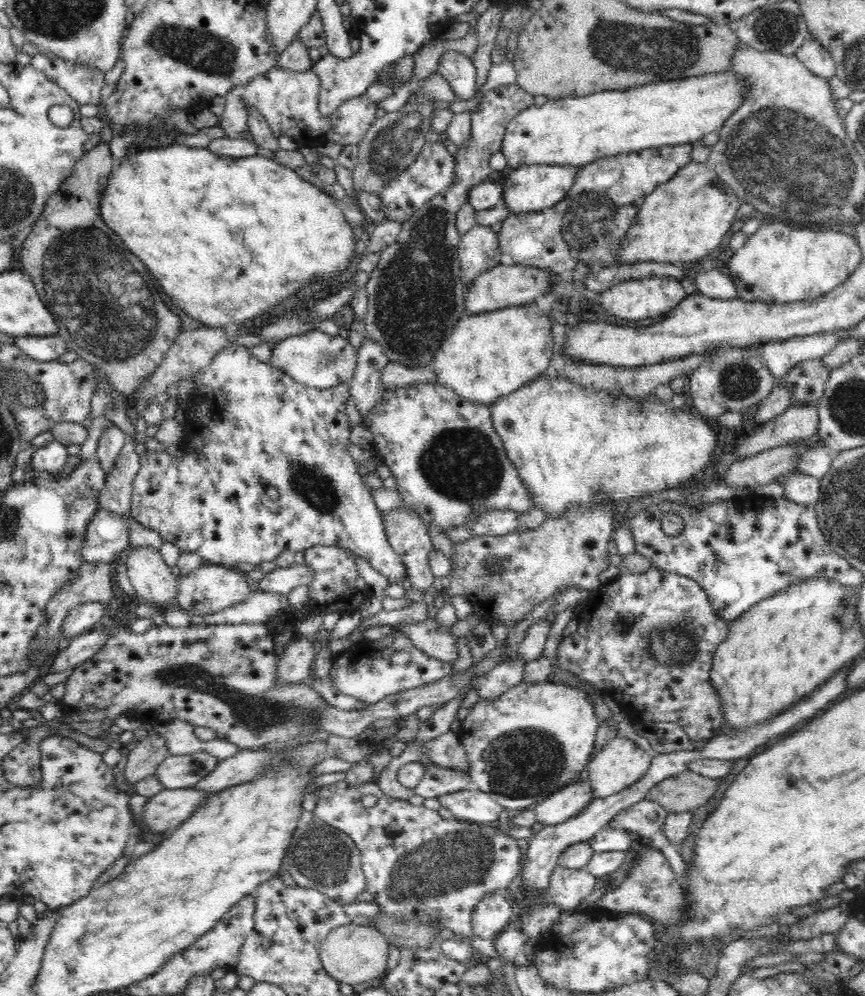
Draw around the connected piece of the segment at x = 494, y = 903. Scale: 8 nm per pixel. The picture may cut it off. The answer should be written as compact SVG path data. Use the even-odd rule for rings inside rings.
M490 894L476 906L472 917L472 932L478 938L494 940L503 926L508 924L512 914L509 902L502 900L498 894Z

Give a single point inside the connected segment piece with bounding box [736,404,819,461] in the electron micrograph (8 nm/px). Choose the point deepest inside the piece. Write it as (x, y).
(799, 422)

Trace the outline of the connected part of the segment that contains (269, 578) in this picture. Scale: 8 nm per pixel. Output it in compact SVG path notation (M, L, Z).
M305 562L282 568L277 567L274 571L266 573L265 577L259 582L257 590L265 593L276 593L288 595L297 586L309 586L315 579L315 571Z

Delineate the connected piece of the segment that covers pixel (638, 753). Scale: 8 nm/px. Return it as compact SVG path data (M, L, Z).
M619 737L612 739L586 768L585 775L592 783L593 795L595 798L606 798L632 786L647 773L652 759L653 753L637 748L632 740Z

